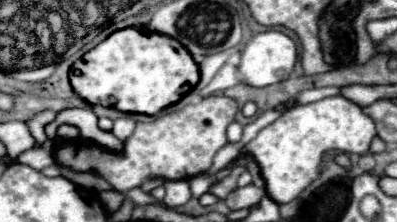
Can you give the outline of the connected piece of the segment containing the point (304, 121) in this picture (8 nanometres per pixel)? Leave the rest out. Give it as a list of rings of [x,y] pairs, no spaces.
[[[338,95],[286,111],[272,125],[264,127],[250,143],[246,143],[242,153],[250,155],[258,163],[260,175],[266,183],[266,195],[270,195],[270,199],[274,199],[278,205],[284,205],[294,201],[320,177],[326,153],[368,153],[374,137],[374,121],[362,111],[360,105]]]

